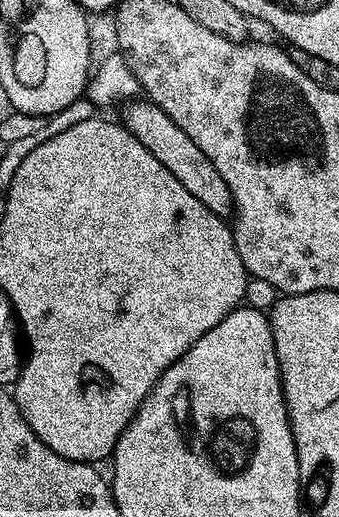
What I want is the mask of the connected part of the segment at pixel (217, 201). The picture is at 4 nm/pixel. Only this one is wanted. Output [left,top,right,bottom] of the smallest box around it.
[121,99,233,218]

